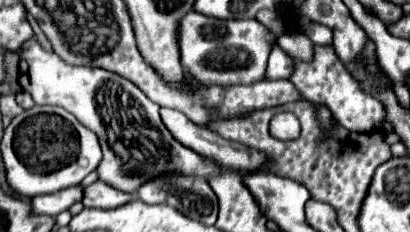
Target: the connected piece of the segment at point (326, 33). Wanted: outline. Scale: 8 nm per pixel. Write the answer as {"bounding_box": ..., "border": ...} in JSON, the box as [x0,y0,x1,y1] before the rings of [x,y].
{"bounding_box":[306,22,332,46],"border":[[[310,22],[310,32],[306,32],[306,36],[318,46],[332,44],[332,30],[324,24],[318,24],[318,22]]]}

